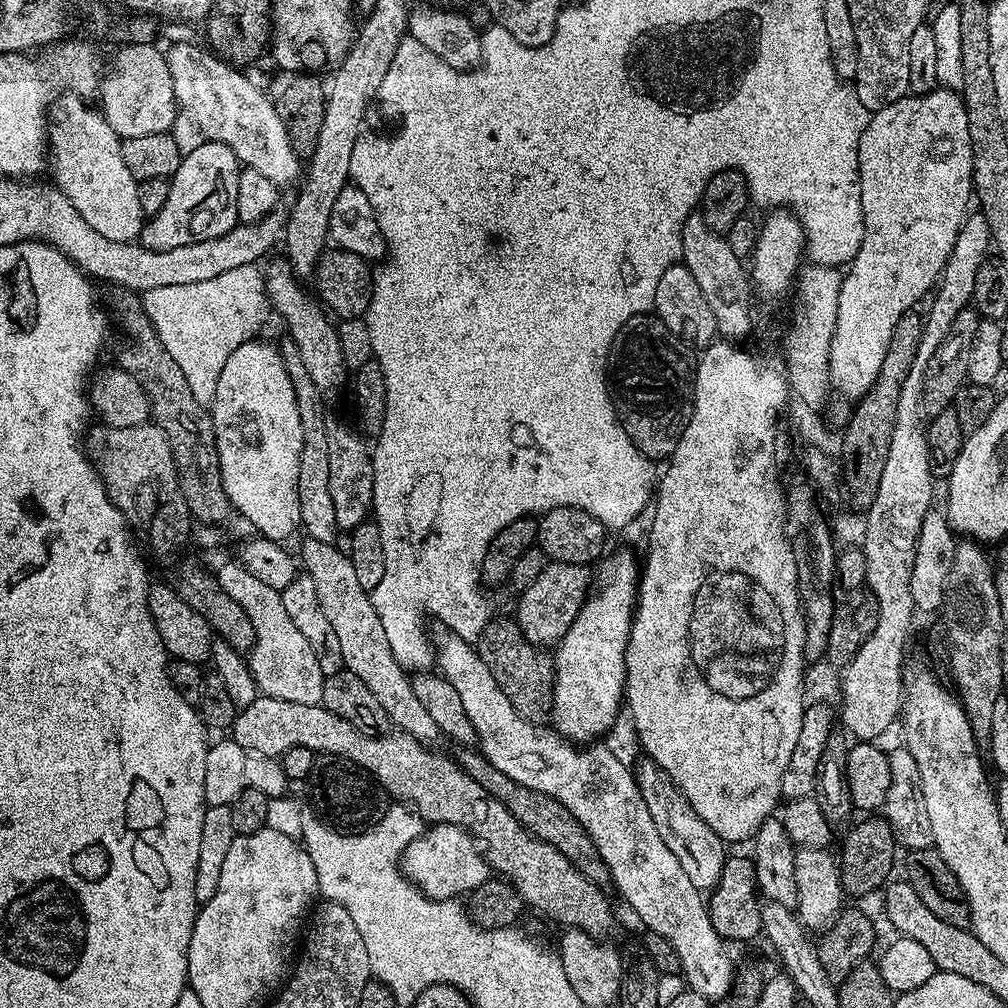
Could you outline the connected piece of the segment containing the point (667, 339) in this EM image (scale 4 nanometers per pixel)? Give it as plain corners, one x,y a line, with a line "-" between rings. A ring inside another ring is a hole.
641,314
630,318
614,338
612,350
608,354
608,379
612,394
612,404
626,434
638,446
643,456
653,462
671,457
672,451
680,441
688,417
692,414
692,401
696,394
696,365
693,349
675,336
655,314

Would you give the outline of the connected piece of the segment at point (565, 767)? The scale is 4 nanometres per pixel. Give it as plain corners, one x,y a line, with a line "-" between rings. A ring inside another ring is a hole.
440,630
440,633
434,636
434,660
438,665
439,675
448,680
450,686
458,690
458,698
462,698
466,718
470,718
476,731
479,751
493,766
502,770
506,778
530,790
550,794
550,798
562,802
562,806
566,806
566,810
574,814
574,818
590,834
602,862
612,875
614,888
620,891
621,898
632,907
633,914
645,924
644,928
647,931
664,936
674,948
685,985
691,991
708,997
712,1002
729,995
734,979
734,967
732,968
732,960
724,949
727,948
725,941
720,939
718,930
714,930
714,922
710,922
708,905
701,889
696,888
694,882
690,882
686,870
682,870
682,862
674,858
674,853
658,835
658,830
654,827
654,818
650,818
650,810
646,810
646,802
636,785
633,769
618,762
604,742
577,746
563,739
560,733
551,727
535,720
527,720
522,714
518,714
510,698
506,698
498,682
494,682
494,674
490,674
490,666
486,666
479,651
455,632

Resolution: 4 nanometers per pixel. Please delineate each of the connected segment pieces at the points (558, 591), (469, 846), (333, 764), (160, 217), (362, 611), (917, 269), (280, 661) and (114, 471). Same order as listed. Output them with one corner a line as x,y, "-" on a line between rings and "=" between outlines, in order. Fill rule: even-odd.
557,560
545,563
542,574
519,593
514,619
522,634
541,650
551,649
570,630
578,610
584,605
594,584
594,572
587,564
567,564
=
433,824
421,832
410,846
406,846
400,866
404,875
432,900
463,897
490,878
488,862
468,829
453,824
=
317,755
312,774
306,781
312,787
312,800
315,811
333,829
344,834
366,832
373,828
386,814
390,806
387,790
362,766
341,756
=
205,139
198,150
183,153
176,173
170,177
168,197
158,214
147,217
138,237
143,247
161,252
193,244
201,238
219,238
238,223
238,178
241,160
230,146
=
309,536
304,540
298,556
305,575
313,579
322,614
337,635
344,668
356,674
377,695
378,702
382,702
382,707
386,709
389,721
399,731
409,732
422,742
441,739
442,733
434,718
426,714
422,702
418,702
414,694
409,673
396,661
390,650
386,630
382,630
382,622
374,610
369,591
359,585
351,557
345,551
343,553
335,543
318,542
=
937,86
931,92
909,94
871,113
858,142
858,170
864,237
858,254
843,273
838,290
837,321
828,362
831,391
849,402
868,393
878,378
898,318
913,311
915,304
935,289
940,271
950,258
950,250
954,250
958,230
969,215
968,203
971,205
974,200
970,126
966,126
966,110
959,91
=
239,562
222,565
218,568
218,575
222,590
226,590
242,610
246,610
254,626
256,641
246,659
257,689
265,696
282,698
286,702
319,704
324,675
318,666
318,658
314,658
314,650
310,650
310,642
306,642
298,626
290,622
290,614
286,614
286,606
282,606
280,593
266,586
262,578
254,578
254,574
=
154,422
125,428
99,427
93,427
87,433
86,451
104,481
108,497
133,529
141,528
157,540
158,555
168,556
178,551
180,544
189,542
193,535
194,517
184,502
166,434

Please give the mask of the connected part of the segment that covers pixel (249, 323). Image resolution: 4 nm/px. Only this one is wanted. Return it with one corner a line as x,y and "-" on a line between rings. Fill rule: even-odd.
256,264
237,266
216,278
206,278
204,282
158,286
156,290
143,293
142,303
162,346
166,346
170,358
174,358
182,374
186,374
186,382
190,382
190,390
194,390
194,398
206,406
211,405
214,390
218,390
218,377
222,374
222,366
226,366
226,358
230,358
230,354
234,354
245,340
253,339
268,312
270,316
268,291
264,289
264,277

